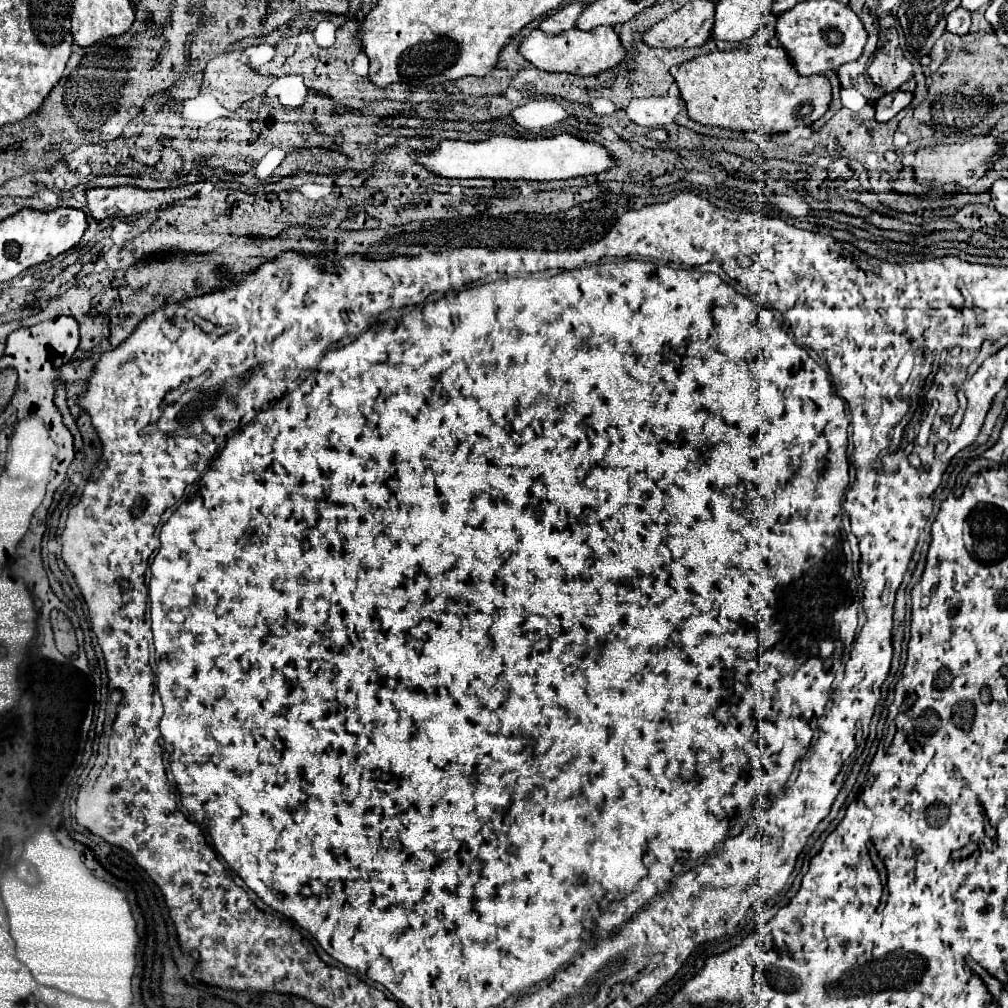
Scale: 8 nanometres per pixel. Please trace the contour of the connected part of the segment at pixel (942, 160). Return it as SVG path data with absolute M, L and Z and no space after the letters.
M979 135L969 139L961 145L935 145L935 147L923 147L915 153L913 169L915 177L921 183L937 185L937 183L959 183L963 187L973 185L979 177L985 175L985 163L993 157L993 151L997 147L1003 147L1007 141L999 141L995 135Z

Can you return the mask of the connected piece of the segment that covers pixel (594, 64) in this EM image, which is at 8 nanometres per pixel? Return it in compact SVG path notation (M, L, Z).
M597 27L591 31L569 29L569 31L563 31L559 35L545 35L541 29L533 29L529 33L529 37L525 37L521 43L521 55L529 63L533 63L537 69L543 69L543 71L595 75L599 71L605 71L605 69L619 65L625 59L627 51L621 45L621 39L613 27Z

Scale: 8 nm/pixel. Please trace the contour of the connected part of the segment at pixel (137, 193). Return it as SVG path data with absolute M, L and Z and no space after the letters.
M203 183L181 185L175 189L145 191L137 187L115 187L115 189L89 189L87 209L93 219L101 221L107 217L129 217L135 213L145 213L151 209L163 209L171 203L189 199L201 191Z

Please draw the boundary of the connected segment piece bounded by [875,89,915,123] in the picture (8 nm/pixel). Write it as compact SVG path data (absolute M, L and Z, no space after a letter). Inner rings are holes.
M891 91L891 93L887 93L887 95L883 95L879 101L877 101L877 105L875 105L875 119L877 121L889 121L889 119L893 119L899 111L903 111L905 107L909 107L911 105L911 101L913 101L913 93L909 93L909 91Z

